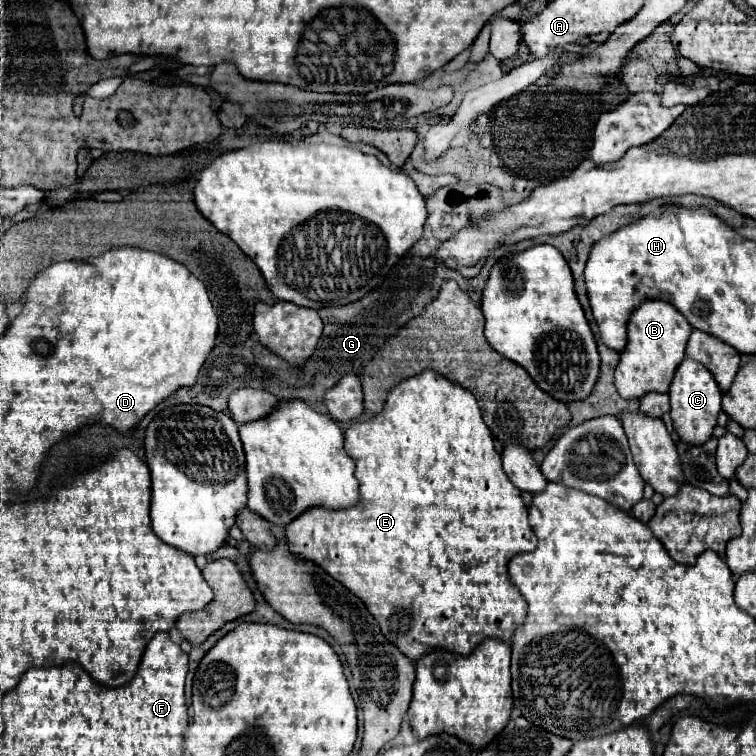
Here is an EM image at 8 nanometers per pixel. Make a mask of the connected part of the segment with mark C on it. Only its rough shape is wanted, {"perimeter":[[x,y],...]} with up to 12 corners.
{"perimeter":[[686,357],[668,395],[680,439],[702,445],[716,427],[720,387]]}

